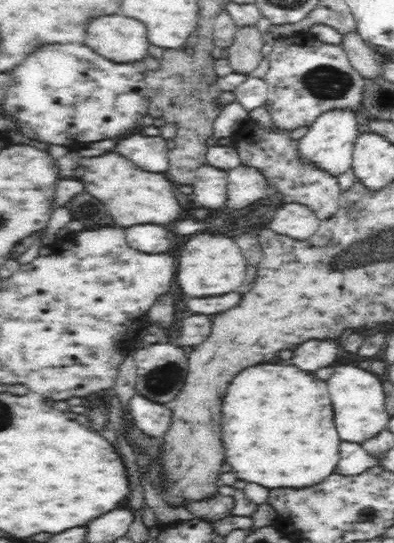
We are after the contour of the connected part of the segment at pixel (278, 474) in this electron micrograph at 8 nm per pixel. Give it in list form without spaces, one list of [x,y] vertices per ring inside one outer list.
[[[263,363],[241,371],[227,389],[221,419],[221,439],[225,447],[225,461],[231,471],[249,483],[263,485],[267,489],[291,487],[303,489],[321,483],[335,473],[339,461],[339,435],[335,431],[333,407],[327,393],[327,383],[311,373],[305,373],[291,365]]]

